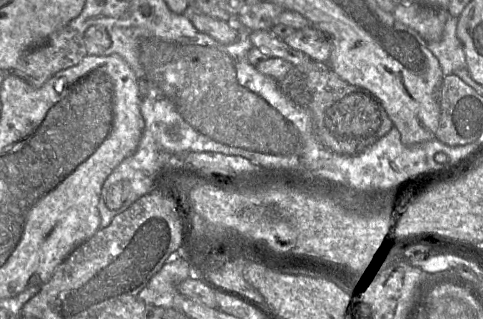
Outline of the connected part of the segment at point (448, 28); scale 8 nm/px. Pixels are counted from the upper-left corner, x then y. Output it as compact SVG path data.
M448 13L442 38L427 43L427 48L438 59L443 76L454 74L457 69L466 68L463 45L456 34L458 18Z

